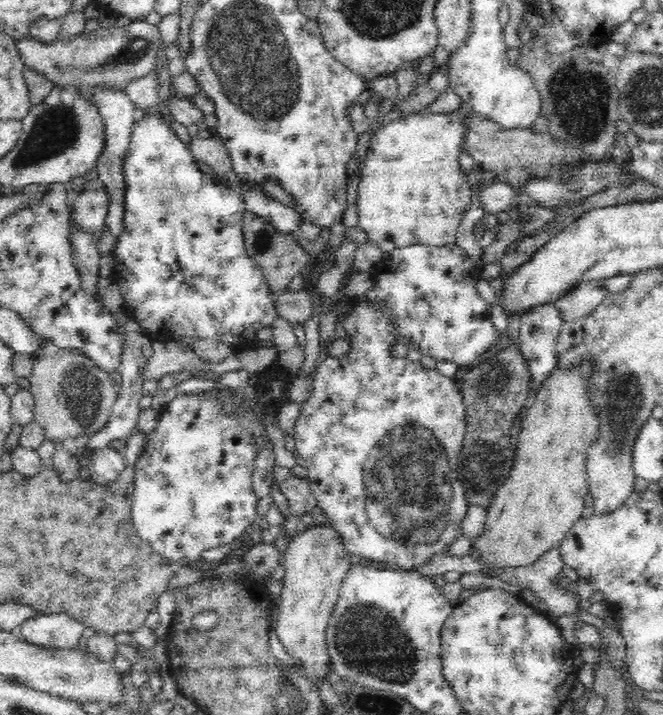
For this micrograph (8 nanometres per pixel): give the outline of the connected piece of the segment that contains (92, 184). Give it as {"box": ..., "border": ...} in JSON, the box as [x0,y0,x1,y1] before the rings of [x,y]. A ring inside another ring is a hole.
{"box":[74,178,112,233],"border":[[[100,178],[88,181],[85,189],[75,197],[74,221],[92,233],[102,230],[110,214],[109,204],[112,199],[108,185]]]}

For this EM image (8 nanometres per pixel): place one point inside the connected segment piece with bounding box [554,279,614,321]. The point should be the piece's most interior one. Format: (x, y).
(582, 300)

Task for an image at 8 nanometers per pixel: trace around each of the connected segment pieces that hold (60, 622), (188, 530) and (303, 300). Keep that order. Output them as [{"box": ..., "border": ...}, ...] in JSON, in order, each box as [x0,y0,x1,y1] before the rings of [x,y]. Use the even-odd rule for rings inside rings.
[{"box":[22,613,85,649],"border":[[[44,613],[24,622],[22,638],[49,648],[76,649],[85,625],[69,614]]]},{"box":[131,394,259,566],"border":[[[182,394],[172,399],[166,410],[162,412],[159,425],[155,431],[147,435],[145,450],[140,455],[139,461],[135,464],[135,488],[133,491],[131,523],[140,539],[148,543],[154,549],[154,552],[168,557],[168,560],[171,560],[175,566],[192,565],[200,562],[204,550],[232,543],[248,526],[256,525],[256,504],[258,504],[259,498],[253,491],[251,468],[257,454],[256,451],[252,450],[252,447],[248,446],[248,439],[244,437],[245,432],[241,431],[240,423],[234,423],[232,419],[216,414],[216,409],[212,407],[212,403],[204,402],[204,399],[200,399],[200,395],[195,394]]]},{"box":[277,291,316,326],"border":[[[306,291],[279,292],[277,314],[287,318],[293,326],[298,324],[304,326],[315,310],[314,304],[316,304],[315,298]]]}]

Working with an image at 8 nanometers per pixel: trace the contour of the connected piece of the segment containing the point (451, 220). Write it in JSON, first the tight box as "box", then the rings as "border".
{"box":[357,101,486,252],"border":[[[462,101],[457,110],[452,112],[436,112],[436,113],[410,113],[405,117],[399,118],[394,122],[388,123],[386,126],[379,128],[371,138],[371,144],[368,148],[367,159],[364,168],[360,171],[361,180],[359,183],[357,207],[359,213],[359,227],[369,236],[369,242],[378,245],[383,251],[390,252],[396,249],[412,246],[412,245],[428,245],[433,247],[441,247],[450,244],[456,240],[456,232],[464,218],[464,214],[469,210],[473,200],[473,190],[468,181],[468,174],[462,171],[460,158],[465,153],[464,146],[467,143],[467,136],[471,128],[472,119],[484,119],[486,115],[475,112],[475,105],[471,101]]]}

